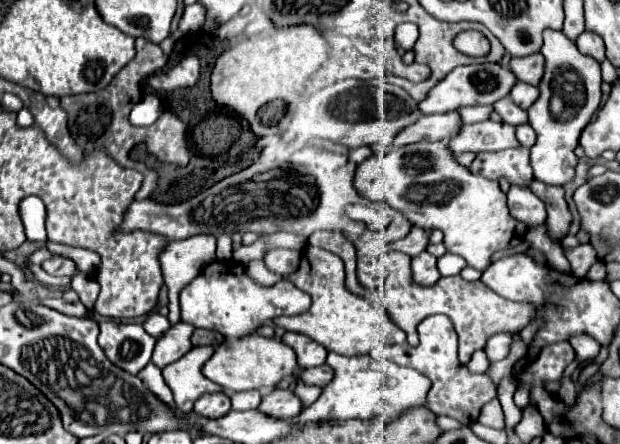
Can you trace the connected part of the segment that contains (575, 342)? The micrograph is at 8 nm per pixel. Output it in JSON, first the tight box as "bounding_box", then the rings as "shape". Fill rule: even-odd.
{"bounding_box":[563,335,599,377],"shape":[[[575,335],[569,339],[571,347],[575,349],[575,361],[568,365],[563,373],[563,377],[571,376],[572,373],[583,363],[583,361],[589,361],[593,357],[597,357],[599,353],[599,343],[593,339],[593,337],[587,337],[587,335]]]}

